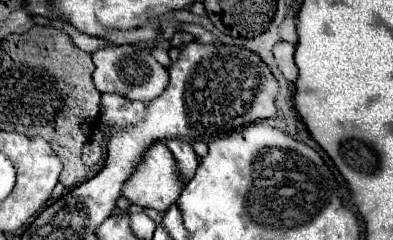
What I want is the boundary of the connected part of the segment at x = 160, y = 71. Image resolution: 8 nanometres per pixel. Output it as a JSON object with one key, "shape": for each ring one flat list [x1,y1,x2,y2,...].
{"shape":[[114,45,92,53,94,59,94,85,100,93,118,93,132,101,150,103,168,85,168,71,150,55,148,49,138,45]]}

